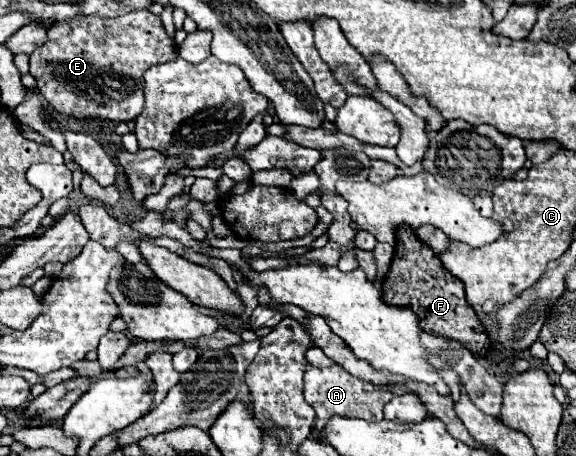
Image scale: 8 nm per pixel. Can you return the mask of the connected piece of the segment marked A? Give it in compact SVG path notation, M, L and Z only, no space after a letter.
M334 364L330 368L312 368L308 366L304 374L304 398L306 402L316 410L316 422L314 428L320 432L332 416L344 416L344 418L362 418L368 422L380 422L382 420L382 408L394 398L394 394L388 388L374 386L368 382L362 382L348 374L342 366Z

